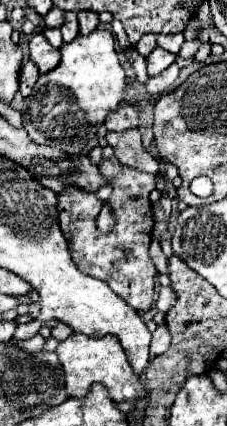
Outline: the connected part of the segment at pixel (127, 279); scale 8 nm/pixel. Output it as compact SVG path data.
M117 157L103 159L99 169L101 175L109 179L113 187L109 205L117 219L115 229L109 235L103 235L95 225L103 201L95 197L95 193L87 193L77 187L71 187L59 195L57 207L59 207L61 231L69 243L73 261L83 273L107 281L109 287L133 309L147 311L151 307L153 287L155 287L155 265L149 257L151 231L155 225L149 193L155 189L155 175L149 175L133 167L131 169L123 167Z

